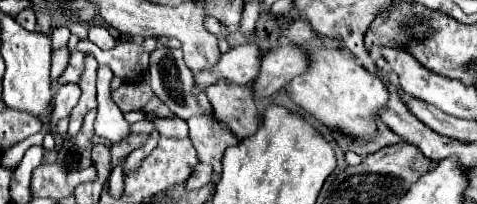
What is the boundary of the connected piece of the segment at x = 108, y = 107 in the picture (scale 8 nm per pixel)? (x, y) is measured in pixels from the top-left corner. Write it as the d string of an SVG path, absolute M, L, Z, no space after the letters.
M101 65L97 69L97 117L95 117L95 133L109 139L111 143L117 143L129 135L129 123L125 121L123 113L111 99L109 83L113 79L113 73L107 65Z

